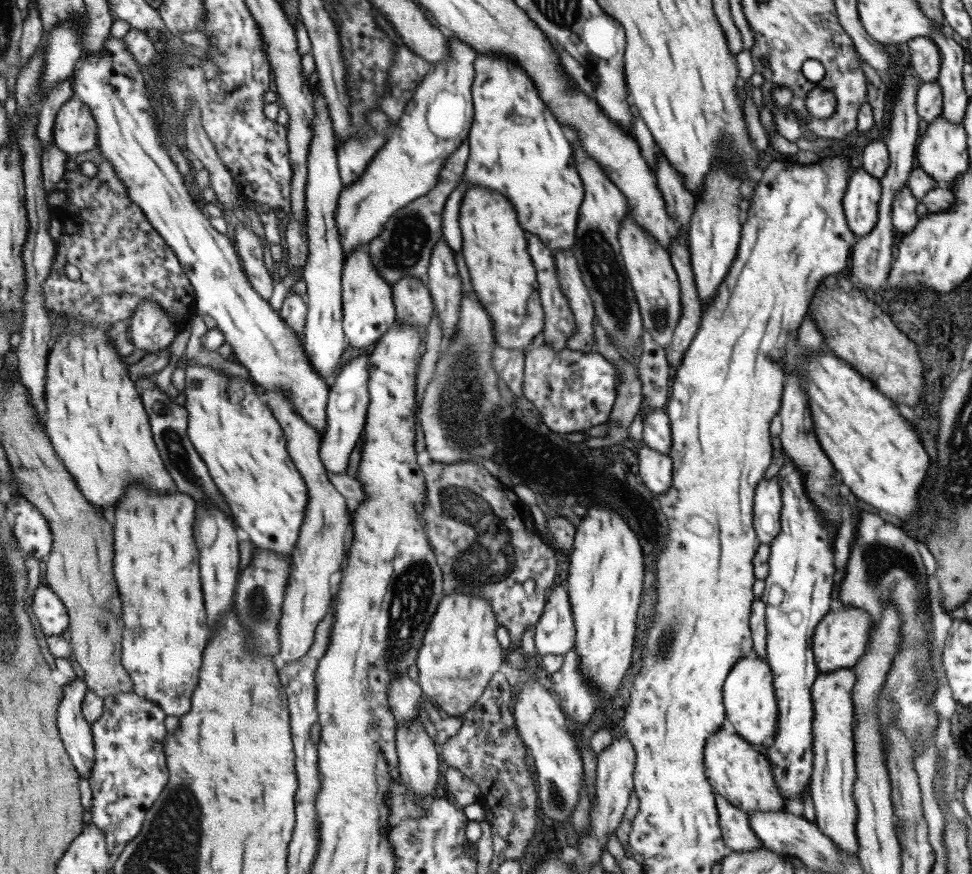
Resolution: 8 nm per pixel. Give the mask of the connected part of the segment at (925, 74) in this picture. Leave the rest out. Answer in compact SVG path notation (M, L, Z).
M913 37L907 40L909 62L921 83L934 82L940 67L936 44L929 37Z

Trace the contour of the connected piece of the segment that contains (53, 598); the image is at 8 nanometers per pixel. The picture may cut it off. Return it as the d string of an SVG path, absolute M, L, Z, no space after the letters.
M47 585L39 586L35 591L32 612L47 638L55 635L62 636L72 625L68 607Z

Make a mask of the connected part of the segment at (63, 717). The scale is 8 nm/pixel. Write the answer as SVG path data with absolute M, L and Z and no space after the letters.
M77 677L74 683L69 683L65 687L65 698L62 699L58 713L58 724L62 741L73 759L75 766L80 771L80 776L89 780L95 762L95 745L93 726L83 714L83 700L87 697L88 684L85 678Z

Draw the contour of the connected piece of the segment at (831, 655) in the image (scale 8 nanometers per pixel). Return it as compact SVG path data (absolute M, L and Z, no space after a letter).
M839 604L835 610L829 609L825 616L817 623L811 637L813 660L818 674L831 673L840 668L853 668L858 658L866 651L870 641L869 629L872 618L864 610Z

